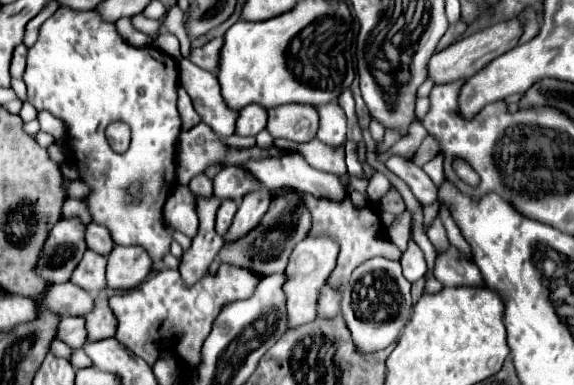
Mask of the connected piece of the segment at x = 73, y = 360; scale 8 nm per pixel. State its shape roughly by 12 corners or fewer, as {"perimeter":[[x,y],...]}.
{"perimeter":[[75,349],[69,363],[79,367],[93,365],[83,349]]}

